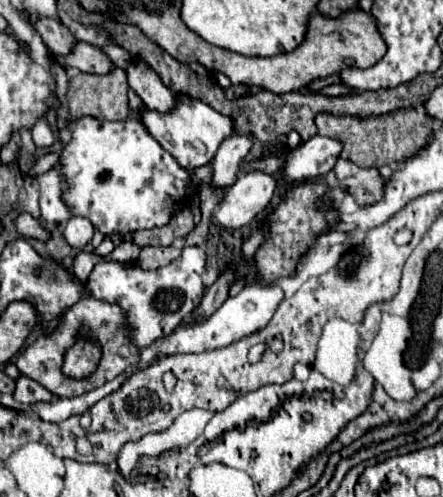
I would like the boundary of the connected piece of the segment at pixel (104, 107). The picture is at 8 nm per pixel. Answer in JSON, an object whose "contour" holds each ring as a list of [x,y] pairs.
{"contour":[[[68,69],[68,77],[70,77],[68,99],[70,99],[70,113],[74,121],[84,115],[92,115],[106,121],[126,121],[134,117],[134,111],[128,105],[128,81],[122,69],[112,69],[106,75],[94,75],[94,73],[74,75],[74,69]]]}

